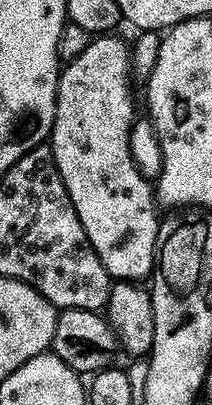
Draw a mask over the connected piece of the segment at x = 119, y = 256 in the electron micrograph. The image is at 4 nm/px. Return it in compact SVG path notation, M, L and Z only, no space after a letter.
M110 32L94 37L75 56L73 62L64 63L57 80L57 103L53 132L47 145L53 149L53 163L67 188L67 196L91 240L91 248L103 260L110 279L140 283L154 271L157 257L159 203L154 187L141 175L133 150L129 147L129 133L133 130L133 86L129 83L129 46L116 33Z

